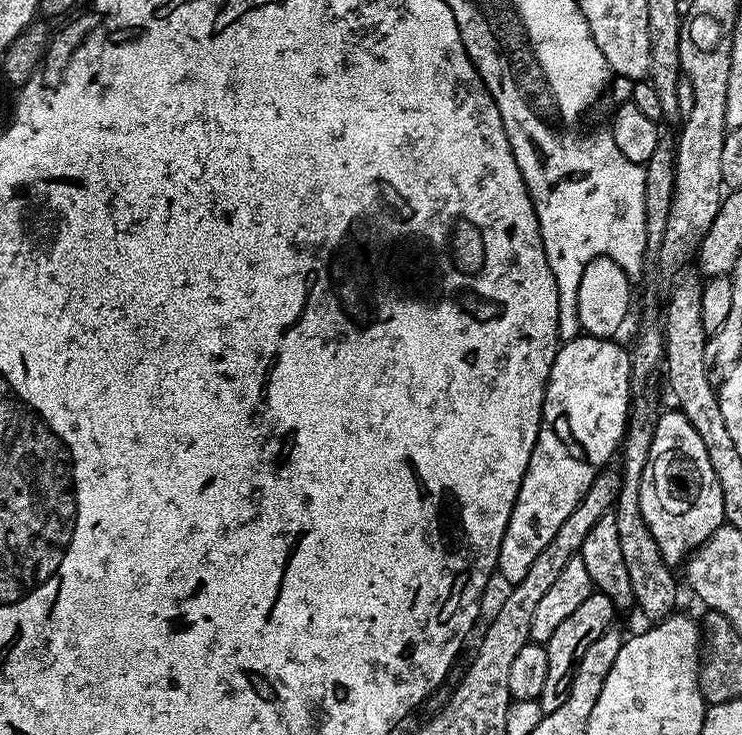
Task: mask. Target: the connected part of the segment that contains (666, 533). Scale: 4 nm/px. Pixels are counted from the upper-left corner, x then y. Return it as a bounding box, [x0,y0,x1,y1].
[640,410,725,566]

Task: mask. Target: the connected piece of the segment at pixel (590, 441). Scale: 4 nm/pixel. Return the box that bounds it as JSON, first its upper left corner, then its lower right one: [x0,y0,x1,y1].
[496,334,632,586]

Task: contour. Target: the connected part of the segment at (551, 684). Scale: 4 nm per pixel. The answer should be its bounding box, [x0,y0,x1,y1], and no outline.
[538,590,618,713]

